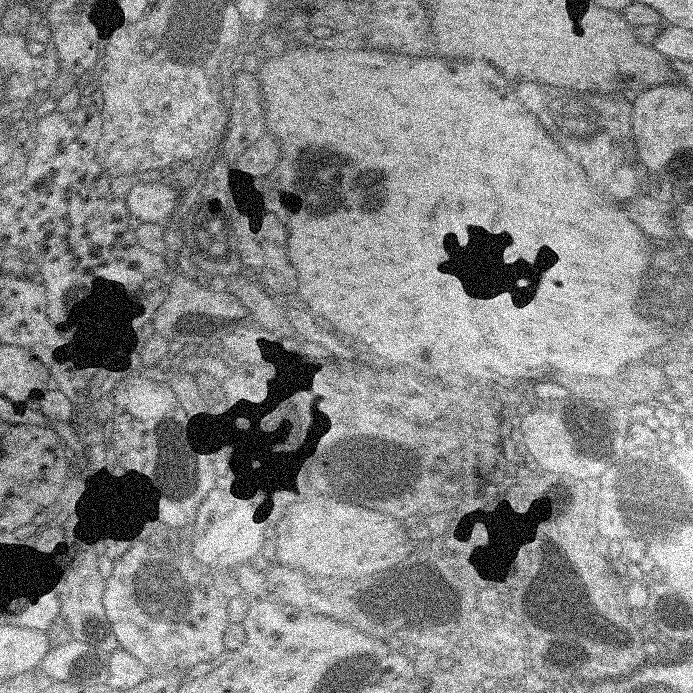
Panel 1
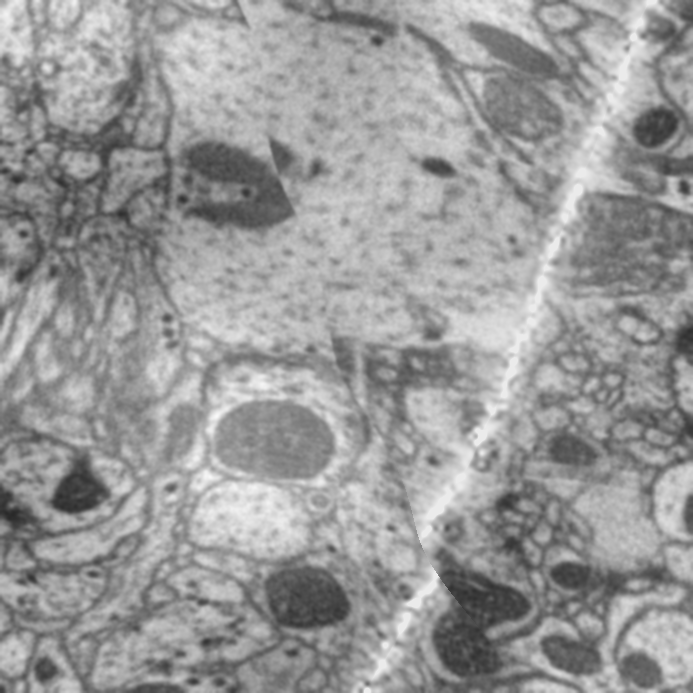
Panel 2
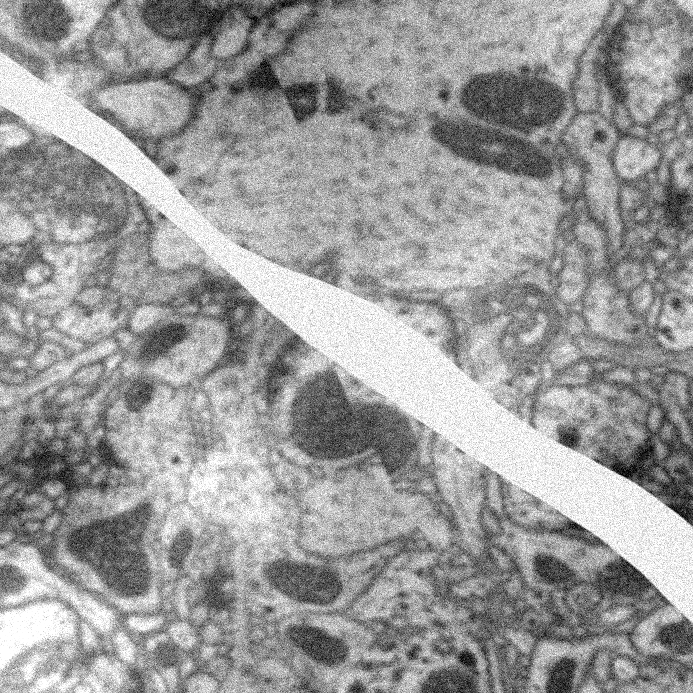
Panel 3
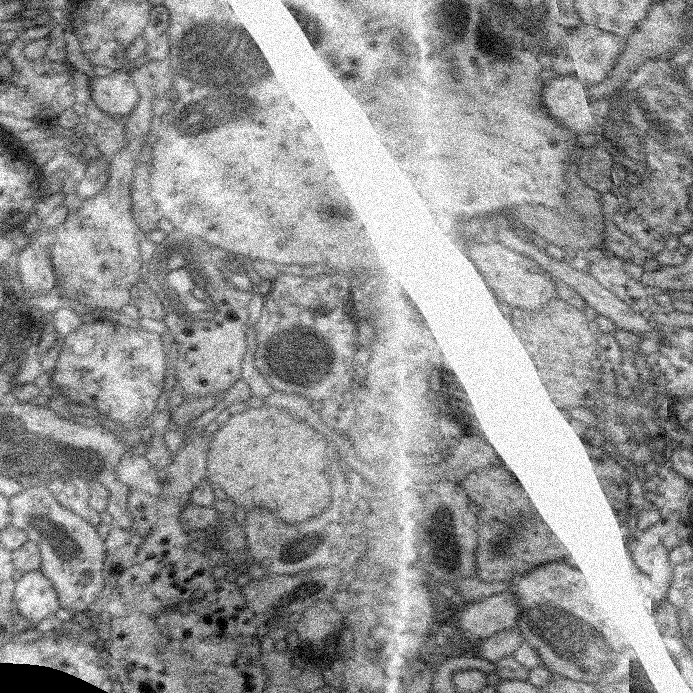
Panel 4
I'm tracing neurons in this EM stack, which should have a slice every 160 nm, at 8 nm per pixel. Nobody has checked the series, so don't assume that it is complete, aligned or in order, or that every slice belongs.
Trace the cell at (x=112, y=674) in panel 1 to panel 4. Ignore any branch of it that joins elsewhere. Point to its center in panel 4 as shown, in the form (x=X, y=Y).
(x=35, y=600)

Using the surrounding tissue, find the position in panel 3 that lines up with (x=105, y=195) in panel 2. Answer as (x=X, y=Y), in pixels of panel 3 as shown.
(x=602, y=187)

